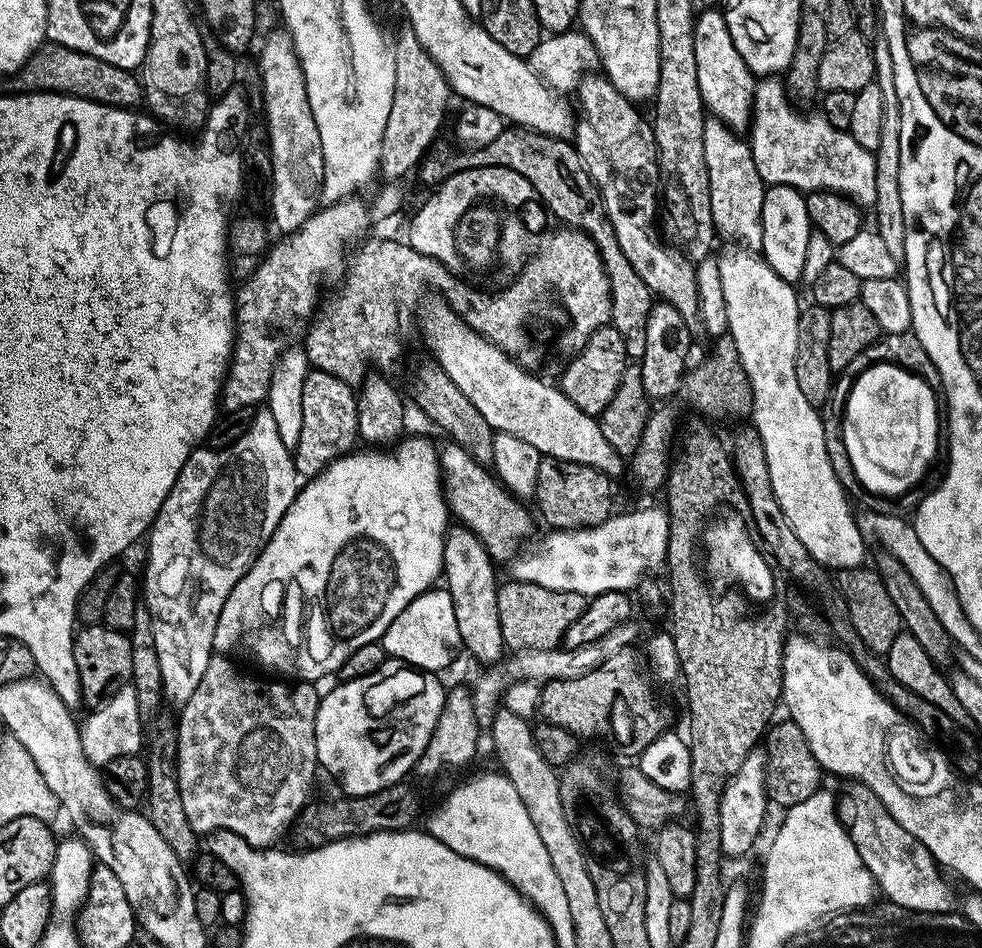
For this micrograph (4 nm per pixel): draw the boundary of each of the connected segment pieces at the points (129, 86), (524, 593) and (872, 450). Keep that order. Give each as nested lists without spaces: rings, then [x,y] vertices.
[[[45,43],[23,68],[11,77],[11,91],[21,92],[57,92],[60,96],[77,96],[83,100],[93,100],[99,104],[108,104],[112,108],[137,107],[142,100],[141,81],[129,69],[110,66],[90,54],[70,50],[61,44]]]
[[[505,579],[497,587],[498,614],[504,635],[504,643],[509,649],[525,647],[528,650],[550,650],[561,647],[564,635],[582,618],[587,610],[589,597],[578,593],[564,593],[550,590],[530,581]]]
[[[869,364],[866,371],[860,373],[851,381],[852,389],[848,392],[848,401],[844,404],[844,452],[848,455],[848,464],[852,467],[852,472],[856,475],[856,480],[868,492],[873,492],[876,496],[900,496],[907,488],[912,488],[928,472],[928,467],[932,464],[932,459],[936,456],[936,435],[942,432],[942,416],[936,413],[936,396],[932,393],[932,388],[927,384],[923,375],[910,372],[898,364]]]

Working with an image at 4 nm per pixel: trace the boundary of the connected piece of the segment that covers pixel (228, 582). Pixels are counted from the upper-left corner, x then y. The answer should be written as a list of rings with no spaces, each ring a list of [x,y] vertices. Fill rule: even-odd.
[[[264,410],[264,412],[260,412],[257,414],[256,417],[253,418],[253,420],[250,420],[250,423],[247,425],[247,428],[250,430],[250,434],[246,434],[246,438],[242,438],[242,444],[240,444],[240,448],[238,448],[238,452],[236,452],[236,456],[240,456],[246,464],[228,464],[228,456],[224,456],[224,458],[220,458],[218,462],[216,462],[216,466],[214,466],[214,462],[212,462],[212,456],[206,456],[206,446],[197,446],[193,448],[190,455],[188,455],[188,461],[184,463],[182,466],[182,470],[178,474],[178,478],[174,482],[171,489],[168,491],[168,496],[164,499],[164,504],[161,505],[160,511],[158,513],[158,519],[155,521],[154,524],[154,531],[151,533],[152,536],[152,581],[148,584],[148,606],[146,606],[147,611],[150,613],[150,621],[153,626],[153,632],[154,632],[154,646],[157,647],[157,654],[158,654],[158,662],[162,662],[162,670],[161,670],[161,678],[166,678],[166,682],[164,684],[163,688],[163,696],[165,698],[165,701],[168,701],[169,698],[176,698],[176,706],[183,706],[184,703],[190,698],[190,694],[194,694],[194,690],[198,686],[198,682],[202,678],[202,674],[206,674],[206,666],[208,665],[208,661],[212,658],[214,652],[213,652],[213,646],[212,646],[212,639],[214,638],[214,630],[216,629],[216,623],[218,622],[218,618],[222,614],[222,606],[226,602],[226,598],[230,594],[230,590],[234,590],[234,586],[238,582],[238,578],[242,578],[246,574],[246,570],[249,568],[251,564],[253,564],[254,561],[256,561],[256,555],[258,555],[259,552],[261,552],[262,549],[266,546],[266,542],[270,539],[270,537],[274,534],[274,530],[278,526],[278,522],[282,522],[282,518],[286,514],[286,510],[291,506],[291,504],[294,502],[294,498],[296,497],[297,491],[298,491],[298,483],[296,484],[296,480],[298,481],[298,473],[296,471],[296,466],[290,466],[290,462],[294,459],[294,456],[286,456],[286,450],[287,448],[282,448],[282,441],[278,440],[278,434],[282,431],[281,426],[274,426],[274,422],[276,421],[276,417],[272,415],[271,411]],[[226,464],[228,464],[228,468],[230,468],[230,474],[234,474],[234,476],[230,476],[228,478],[228,472],[226,472],[226,478],[218,478],[216,476],[216,472],[214,472],[214,468],[226,468]]]

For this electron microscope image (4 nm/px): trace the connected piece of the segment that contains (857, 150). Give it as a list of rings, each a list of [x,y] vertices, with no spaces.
[[[776,78],[761,79],[756,85],[756,93],[753,98],[750,143],[754,166],[765,185],[785,184],[791,188],[798,188],[805,194],[835,192],[851,200],[861,209],[871,209],[875,205],[878,194],[875,155],[862,146],[858,146],[858,142],[854,142],[851,132],[830,126],[830,122],[824,115],[803,116],[795,108],[797,105],[790,99],[787,87],[781,81],[779,84],[778,81],[779,79]]]

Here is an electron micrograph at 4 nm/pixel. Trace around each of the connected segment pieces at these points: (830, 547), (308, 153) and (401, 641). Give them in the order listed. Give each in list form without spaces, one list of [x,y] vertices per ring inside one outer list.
[[[748,250],[739,251],[732,252],[719,261],[722,290],[725,292],[728,311],[728,332],[736,343],[737,354],[740,355],[739,367],[748,376],[748,383],[752,386],[752,402],[758,424],[756,428],[760,440],[764,443],[772,492],[780,503],[780,509],[784,511],[784,517],[788,519],[817,565],[836,563],[840,570],[859,568],[865,563],[866,540],[854,512],[852,516],[847,502],[844,501],[844,488],[840,485],[835,470],[828,465],[828,456],[824,453],[824,424],[816,413],[819,412],[817,405],[809,402],[800,385],[798,361],[802,304],[796,301],[797,289],[778,278],[778,274],[770,270],[767,259]]]
[[[281,29],[272,31],[268,38],[265,40],[261,50],[260,56],[258,58],[258,70],[260,72],[260,78],[262,80],[262,85],[260,85],[260,91],[262,93],[262,112],[265,112],[266,117],[264,117],[264,123],[268,129],[268,136],[271,146],[271,165],[270,171],[272,171],[272,184],[270,180],[270,192],[272,188],[272,218],[270,216],[271,223],[277,224],[280,227],[279,231],[281,233],[291,233],[295,231],[296,228],[307,225],[308,219],[312,217],[313,212],[317,211],[318,203],[316,204],[316,199],[319,201],[322,196],[322,189],[324,186],[324,159],[322,158],[322,142],[318,135],[317,123],[314,122],[313,110],[310,108],[309,95],[306,94],[306,82],[305,74],[302,73],[302,66],[300,59],[297,56],[297,52],[293,48],[293,42],[290,36],[283,34]]]
[[[429,590],[427,592],[423,592],[418,598],[414,598],[410,602],[410,606],[406,606],[406,614],[402,614],[402,618],[394,618],[394,626],[389,626],[387,630],[385,630],[382,643],[387,652],[387,655],[391,657],[391,659],[396,660],[396,678],[390,678],[390,682],[386,684],[386,686],[380,686],[378,688],[378,692],[372,692],[374,696],[372,696],[372,704],[376,704],[376,708],[378,706],[388,706],[388,704],[392,704],[394,700],[396,700],[396,777],[398,777],[401,781],[408,776],[408,771],[411,770],[412,767],[415,766],[416,763],[421,763],[422,757],[428,751],[428,744],[432,740],[432,735],[434,734],[434,730],[436,729],[436,723],[438,722],[438,718],[442,714],[442,710],[444,709],[444,698],[446,695],[445,685],[440,685],[440,680],[435,676],[432,672],[440,672],[444,667],[447,666],[448,663],[455,661],[458,656],[458,649],[461,647],[460,635],[458,634],[458,624],[454,624],[454,602],[452,601],[452,595],[447,590],[440,590],[440,592],[436,592],[437,590]]]

